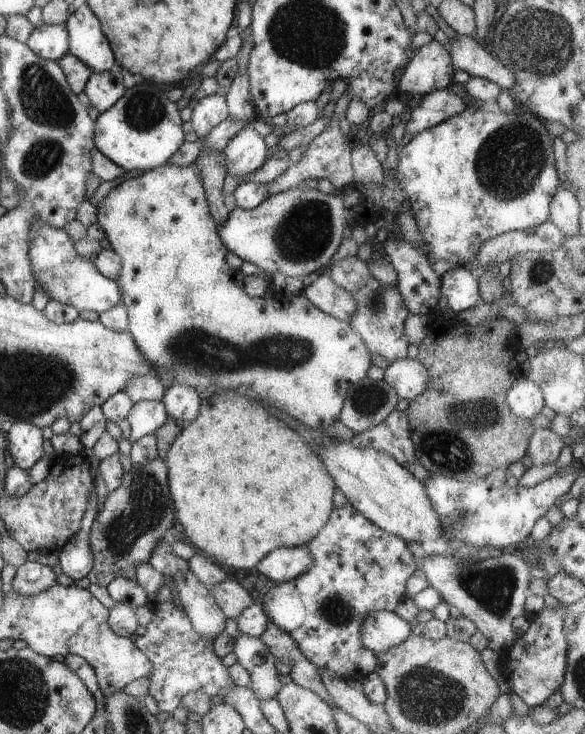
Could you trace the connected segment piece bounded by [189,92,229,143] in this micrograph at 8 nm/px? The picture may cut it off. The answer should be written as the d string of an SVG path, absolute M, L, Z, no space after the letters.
M219 92L205 96L191 106L192 115L189 121L192 122L193 131L201 143L206 135L229 115L227 100Z

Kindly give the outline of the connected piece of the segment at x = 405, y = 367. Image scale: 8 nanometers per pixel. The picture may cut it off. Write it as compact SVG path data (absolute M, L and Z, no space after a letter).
M409 357L391 362L383 379L394 388L399 398L414 400L426 390L429 372L417 358Z

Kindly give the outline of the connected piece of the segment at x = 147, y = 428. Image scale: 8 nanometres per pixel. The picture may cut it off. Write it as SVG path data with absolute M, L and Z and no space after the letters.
M140 401L134 403L127 419L130 423L129 440L135 440L146 435L154 435L169 417L162 401Z

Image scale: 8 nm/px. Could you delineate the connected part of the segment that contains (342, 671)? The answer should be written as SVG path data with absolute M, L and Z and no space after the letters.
M350 504L331 510L328 522L310 539L307 547L314 557L314 566L298 578L278 583L271 588L264 595L263 609L269 620L290 634L304 656L318 669L331 670L347 680L363 680L375 670L377 658L374 652L362 646L362 621L372 611L394 611L405 598L406 581L416 570L414 555L405 540L378 528Z

